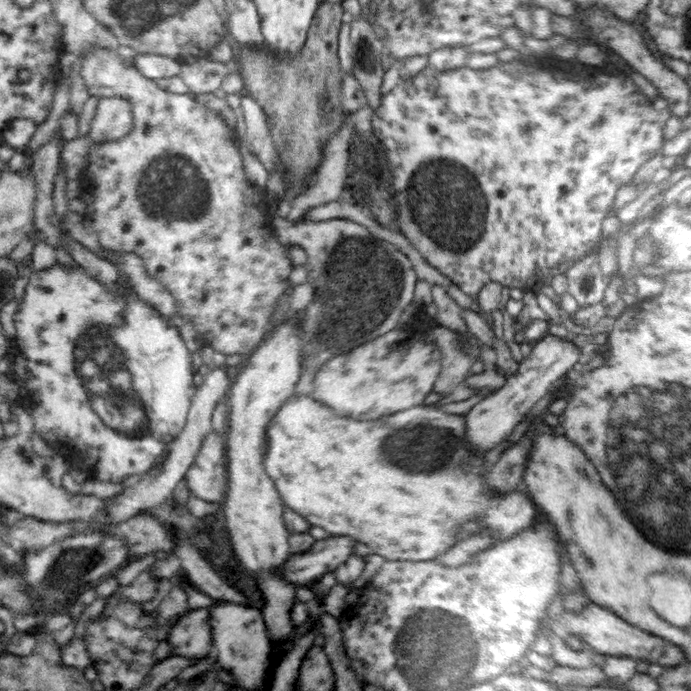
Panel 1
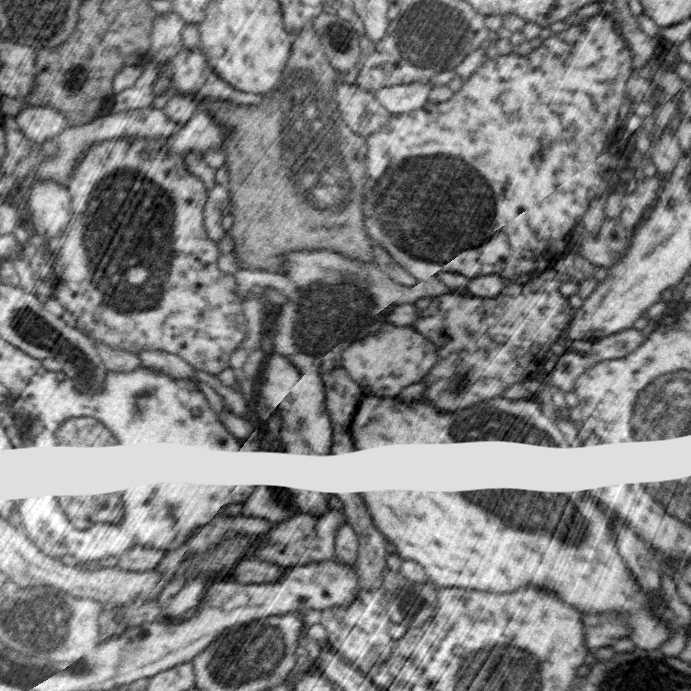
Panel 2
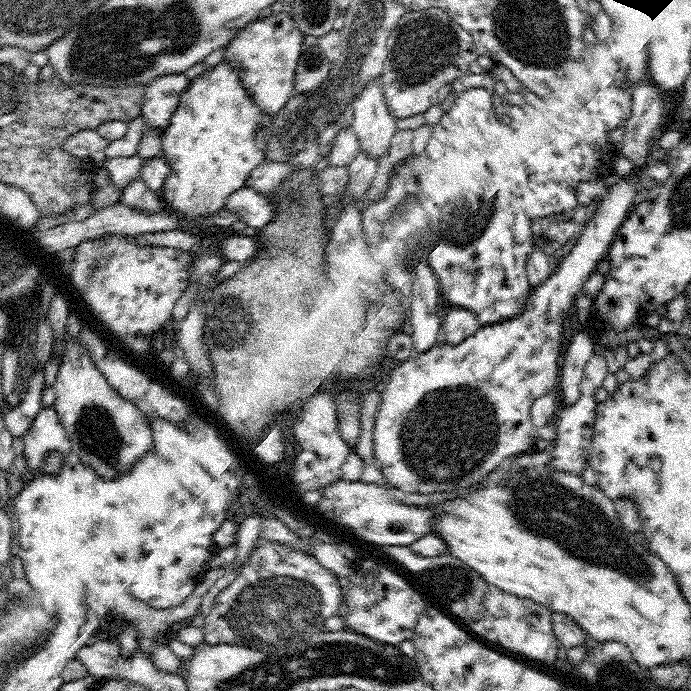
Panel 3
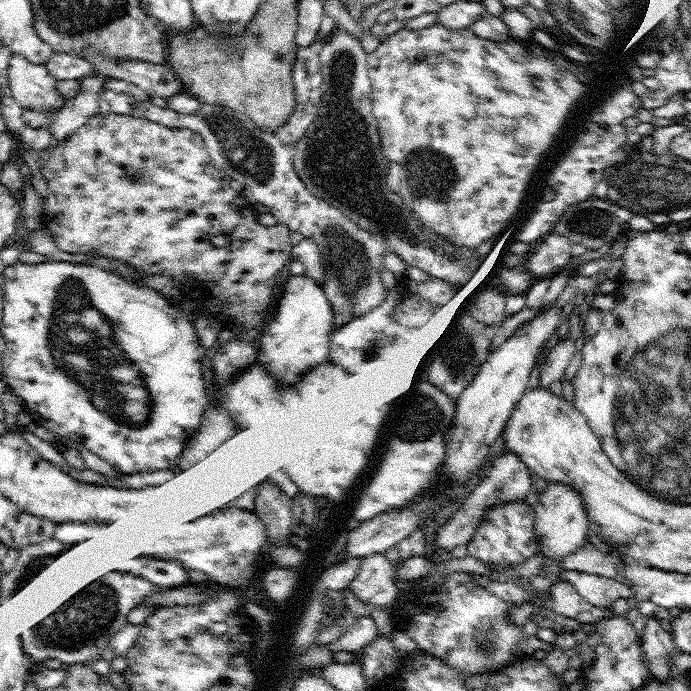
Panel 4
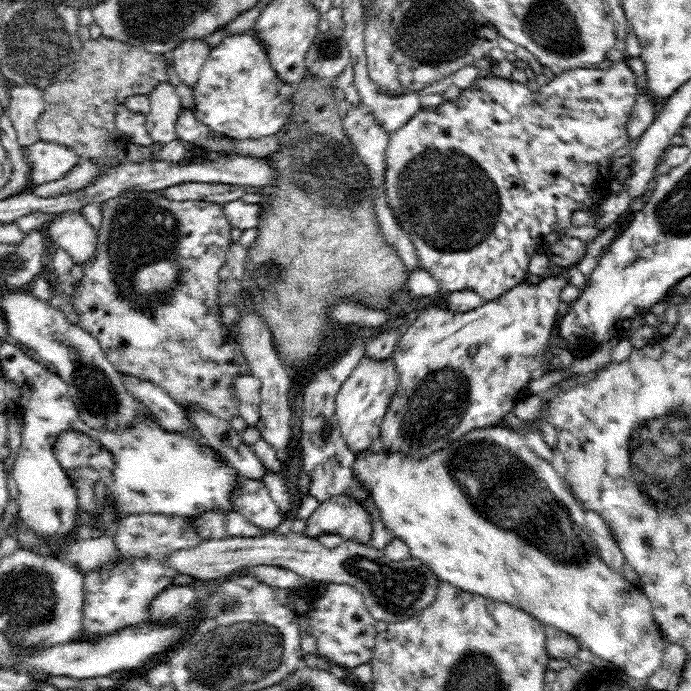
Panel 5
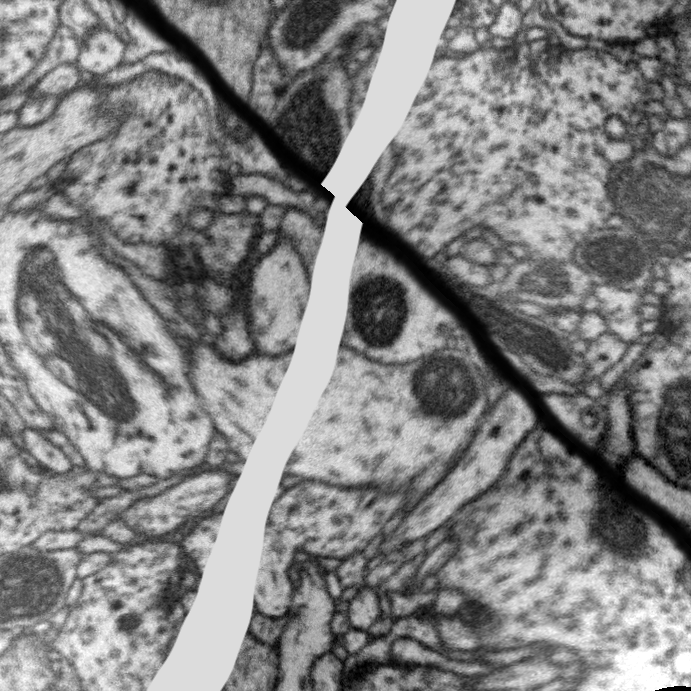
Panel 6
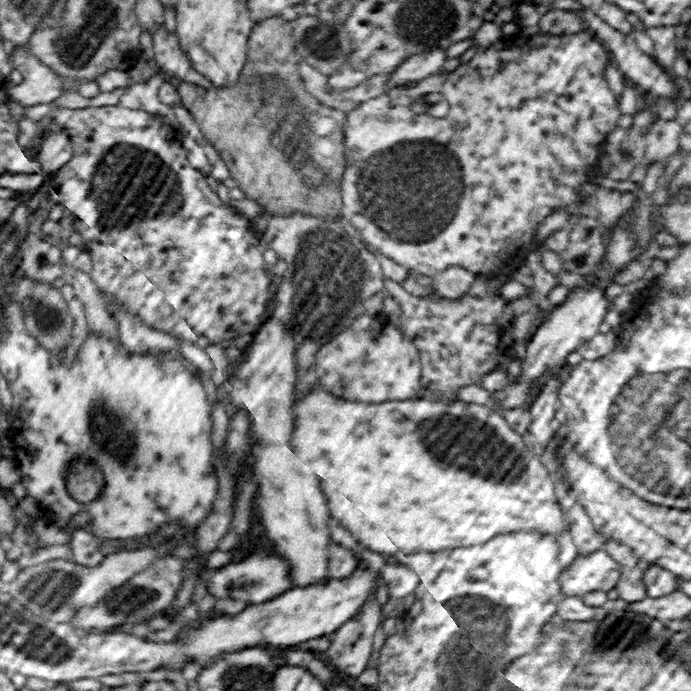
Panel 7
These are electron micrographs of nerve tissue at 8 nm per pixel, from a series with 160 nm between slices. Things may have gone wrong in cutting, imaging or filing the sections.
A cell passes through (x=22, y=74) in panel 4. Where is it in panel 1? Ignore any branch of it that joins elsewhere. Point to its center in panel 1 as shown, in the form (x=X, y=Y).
(x=176, y=192)

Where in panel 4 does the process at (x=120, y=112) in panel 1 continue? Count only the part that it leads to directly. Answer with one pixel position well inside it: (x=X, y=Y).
(x=79, y=109)

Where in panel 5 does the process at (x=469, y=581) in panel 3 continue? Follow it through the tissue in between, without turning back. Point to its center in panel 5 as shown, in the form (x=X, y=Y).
(x=389, y=591)

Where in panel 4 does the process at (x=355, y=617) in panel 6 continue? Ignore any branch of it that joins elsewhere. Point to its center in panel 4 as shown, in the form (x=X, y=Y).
(x=375, y=587)

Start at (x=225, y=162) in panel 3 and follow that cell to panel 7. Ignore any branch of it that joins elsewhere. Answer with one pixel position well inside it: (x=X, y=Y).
(x=212, y=24)

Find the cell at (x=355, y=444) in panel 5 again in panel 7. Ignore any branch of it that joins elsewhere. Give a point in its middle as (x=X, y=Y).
(x=378, y=360)

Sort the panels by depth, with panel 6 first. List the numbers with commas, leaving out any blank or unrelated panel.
6, 4, 1, 7, 2, 5, 3

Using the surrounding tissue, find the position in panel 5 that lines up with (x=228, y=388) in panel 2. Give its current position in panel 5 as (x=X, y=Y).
(x=243, y=420)

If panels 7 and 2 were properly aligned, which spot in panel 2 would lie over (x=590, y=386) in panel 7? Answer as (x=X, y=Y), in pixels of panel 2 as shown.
(x=609, y=374)

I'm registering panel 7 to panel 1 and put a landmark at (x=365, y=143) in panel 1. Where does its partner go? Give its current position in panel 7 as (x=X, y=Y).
(x=323, y=130)

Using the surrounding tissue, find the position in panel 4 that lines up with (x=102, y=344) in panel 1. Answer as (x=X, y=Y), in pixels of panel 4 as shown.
(x=90, y=349)

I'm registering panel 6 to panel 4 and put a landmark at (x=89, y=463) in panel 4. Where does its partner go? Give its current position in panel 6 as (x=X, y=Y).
(x=89, y=482)

